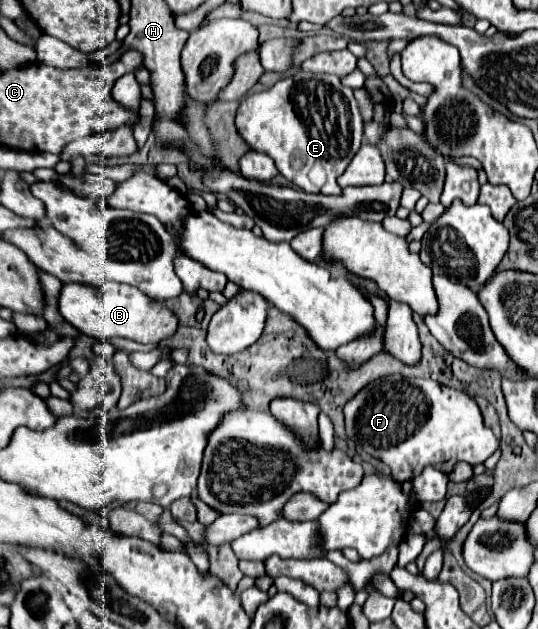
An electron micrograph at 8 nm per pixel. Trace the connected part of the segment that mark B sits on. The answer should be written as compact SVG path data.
M106 281L100 289L76 283L62 285L58 297L58 311L64 321L74 325L80 333L104 341L110 341L112 337L124 337L138 343L160 343L162 339L174 335L178 327L178 319L168 307L164 307L162 303L152 305L152 299L140 293L140 289L114 281Z

